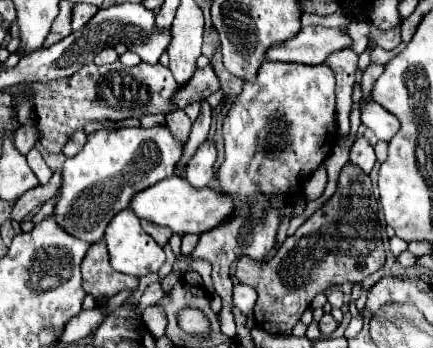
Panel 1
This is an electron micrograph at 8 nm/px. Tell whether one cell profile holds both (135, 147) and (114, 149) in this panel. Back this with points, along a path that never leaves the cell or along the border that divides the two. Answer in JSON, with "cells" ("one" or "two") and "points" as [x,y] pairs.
{"cells":"one","points":[[124,149]]}

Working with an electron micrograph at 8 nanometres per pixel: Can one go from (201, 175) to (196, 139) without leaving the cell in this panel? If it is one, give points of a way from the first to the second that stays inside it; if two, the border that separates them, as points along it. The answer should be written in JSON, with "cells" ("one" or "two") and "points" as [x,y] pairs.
{"cells":"two","points":[[185,170],[185,168],[187,168],[189,160],[193,158],[195,152],[198,152],[198,149],[208,139]]}

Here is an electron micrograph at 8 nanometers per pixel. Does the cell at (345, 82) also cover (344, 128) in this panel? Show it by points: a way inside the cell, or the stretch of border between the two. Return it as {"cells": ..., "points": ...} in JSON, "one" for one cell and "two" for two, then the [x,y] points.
{"cells":"one","points":[[344,105]]}

